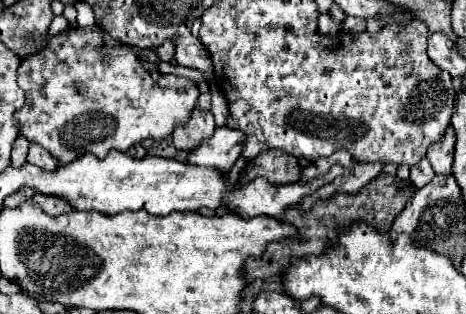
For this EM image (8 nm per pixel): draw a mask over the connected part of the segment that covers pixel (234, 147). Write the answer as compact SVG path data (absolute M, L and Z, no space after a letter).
M216 128L212 138L204 140L192 152L188 152L188 164L212 166L228 172L230 166L240 158L240 150L244 146L244 134L232 128Z

